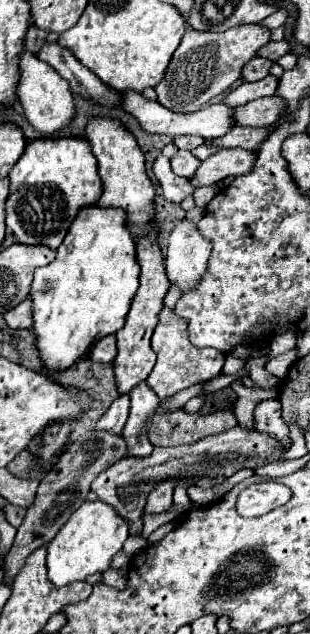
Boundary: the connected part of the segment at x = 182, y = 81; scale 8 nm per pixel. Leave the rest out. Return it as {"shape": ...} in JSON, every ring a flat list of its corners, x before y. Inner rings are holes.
{"shape":[[242,24,242,26,228,28,224,32,188,30,184,34,178,50,174,52,174,56,170,60,170,66,166,70,164,80,154,88,156,94,158,94,158,102,162,106,166,106,168,110,177,113,194,112,208,105,210,100,230,88,242,76,242,66,246,62,250,62,264,44,270,42,270,34,272,34,272,30,266,28,266,26,262,26,262,24]]}

